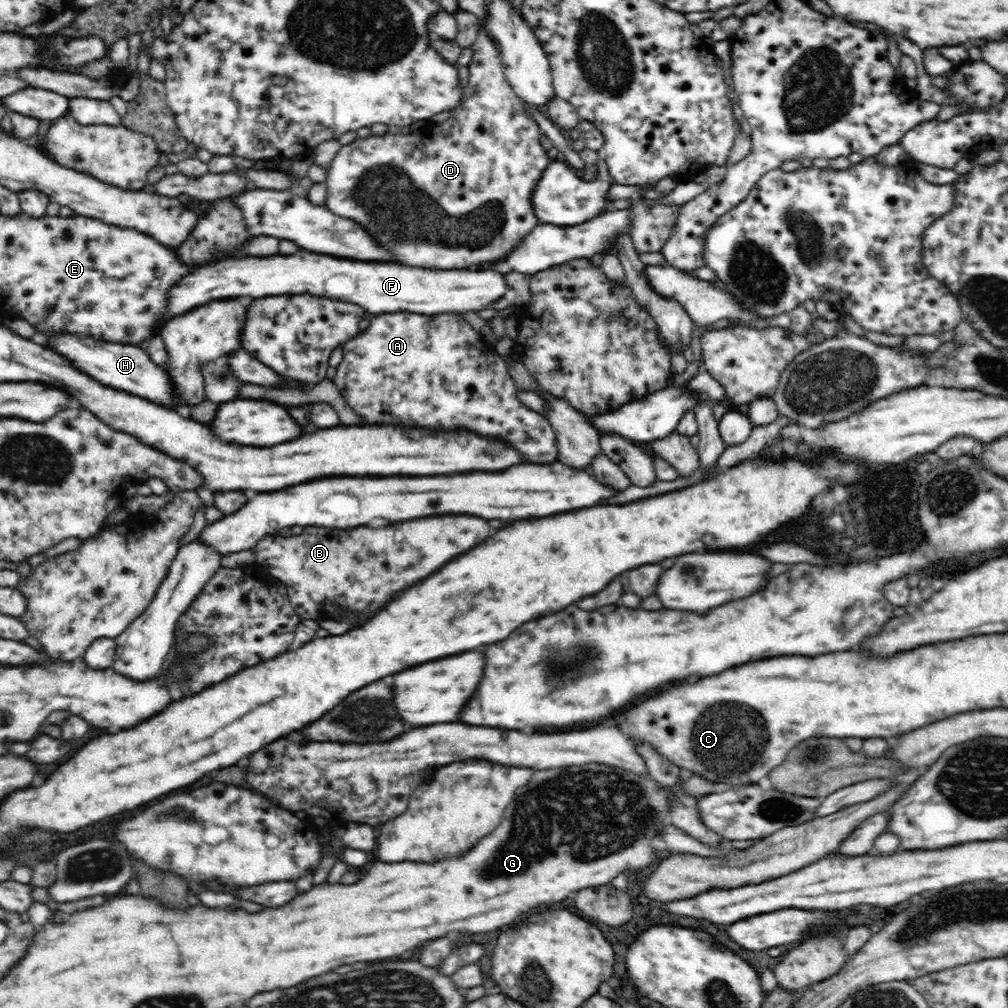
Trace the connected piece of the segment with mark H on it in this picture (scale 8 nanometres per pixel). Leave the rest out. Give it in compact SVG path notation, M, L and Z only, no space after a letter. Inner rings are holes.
M52 334L48 336L46 347L72 361L78 369L89 374L94 380L101 382L104 386L115 388L142 396L161 407L171 409L178 413L190 414L190 407L174 405L174 391L172 381L168 378L166 370L152 362L146 350L132 344L116 344L104 340L94 340L90 336L76 334Z

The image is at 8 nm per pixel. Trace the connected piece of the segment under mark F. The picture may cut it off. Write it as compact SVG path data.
M298 250L291 255L270 256L240 256L240 258L228 258L212 264L204 263L190 275L176 282L168 290L168 304L166 304L166 316L156 322L156 328L191 311L193 308L212 303L215 300L228 298L261 298L264 296L280 296L289 294L310 293L316 296L328 297L329 299L351 302L361 306L365 311L374 315L390 312L416 312L436 315L437 313L452 312L464 314L464 312L478 312L492 307L494 302L506 294L508 283L505 276L496 270L431 270L430 268L406 268L398 264L384 264L384 262L360 262L360 260L338 260L332 256L320 256L314 252Z

